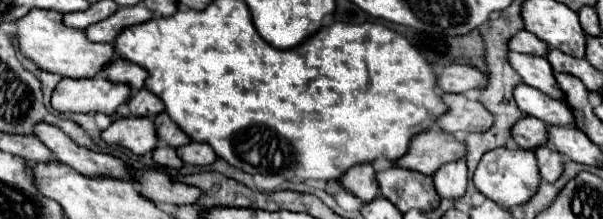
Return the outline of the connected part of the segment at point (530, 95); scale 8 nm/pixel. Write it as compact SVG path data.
M526 84L516 86L514 100L524 114L534 116L548 126L576 126L574 114L566 102L554 100L542 94L540 90L534 90L532 86L526 86Z

